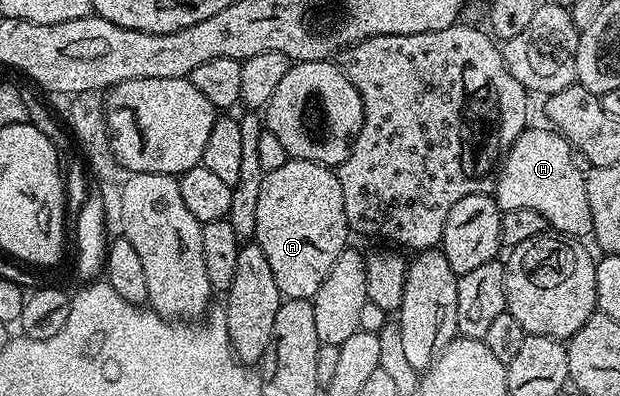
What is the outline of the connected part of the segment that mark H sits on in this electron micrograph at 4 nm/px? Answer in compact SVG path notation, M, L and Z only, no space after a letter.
M542 127L524 128L507 149L493 189L495 200L504 212L537 210L556 233L568 238L590 237L593 214L589 210L589 194L583 185L584 169L575 165L577 156L567 139L550 127Z

